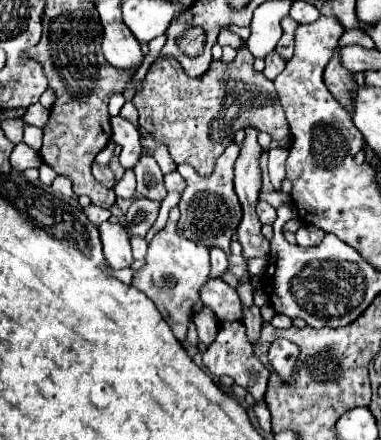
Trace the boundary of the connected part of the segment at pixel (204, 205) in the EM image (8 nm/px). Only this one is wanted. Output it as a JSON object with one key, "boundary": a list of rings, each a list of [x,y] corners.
{"boundary":[[[231,143],[217,159],[215,171],[209,177],[197,175],[189,165],[177,167],[181,177],[187,181],[187,189],[181,193],[181,201],[179,201],[179,209],[181,209],[179,235],[209,249],[219,247],[225,251],[225,255],[231,255],[231,237],[237,231],[243,217],[241,203],[233,189],[233,163],[237,155],[239,155],[239,145]]]}

